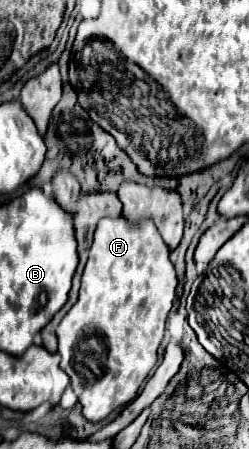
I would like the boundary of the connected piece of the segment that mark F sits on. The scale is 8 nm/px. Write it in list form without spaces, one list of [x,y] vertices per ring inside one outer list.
[[[119,215],[119,219],[101,219],[95,229],[89,261],[81,277],[79,299],[57,327],[61,369],[71,377],[73,389],[83,405],[83,415],[91,421],[101,421],[113,409],[129,403],[157,363],[157,349],[165,335],[165,321],[177,287],[169,253],[169,247],[165,247],[161,233],[151,219],[131,223]]]

